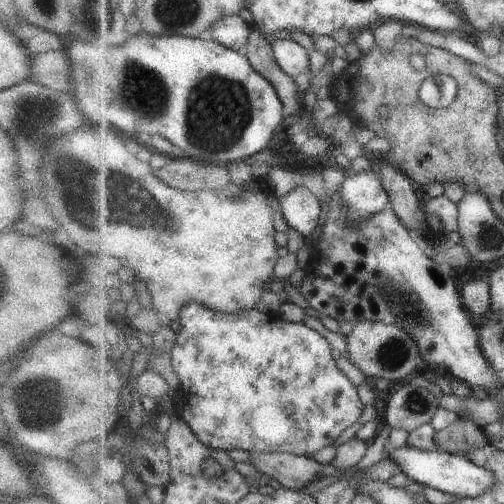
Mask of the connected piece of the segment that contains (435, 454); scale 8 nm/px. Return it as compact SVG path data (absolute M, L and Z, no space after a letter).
M407 444L393 450L389 456L402 465L404 470L402 480L416 480L418 483L436 488L444 493L453 493L462 498L481 497L492 490L499 481L498 475L494 471L485 469L462 455L444 451L420 450Z

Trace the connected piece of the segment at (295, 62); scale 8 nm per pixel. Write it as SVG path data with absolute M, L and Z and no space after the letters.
M287 38L274 39L273 49L280 66L295 79L312 68L312 54L302 43Z

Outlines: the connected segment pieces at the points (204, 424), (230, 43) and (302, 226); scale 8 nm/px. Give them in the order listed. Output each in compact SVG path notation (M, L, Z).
M188 302L177 320L180 326L178 331L175 332L174 346L169 351L170 364L172 364L172 368L181 382L181 391L177 396L175 406L179 415L190 424L194 433L206 448L218 451L241 449L249 452L282 452L312 457L313 454L327 446L335 446L340 434L344 434L350 426L354 426L362 418L367 404L363 401L359 386L352 382L352 379L339 367L339 362L336 360L337 353L330 346L330 342L318 330L306 326L304 322L290 322L279 313L266 314L258 308L238 310L238 312L216 310L216 308L208 306L206 302Z
M238 14L222 17L211 26L210 38L225 44L227 47L244 51L251 35L251 25L244 22Z
M302 185L280 199L281 210L291 228L310 236L322 220L322 202L318 196Z

